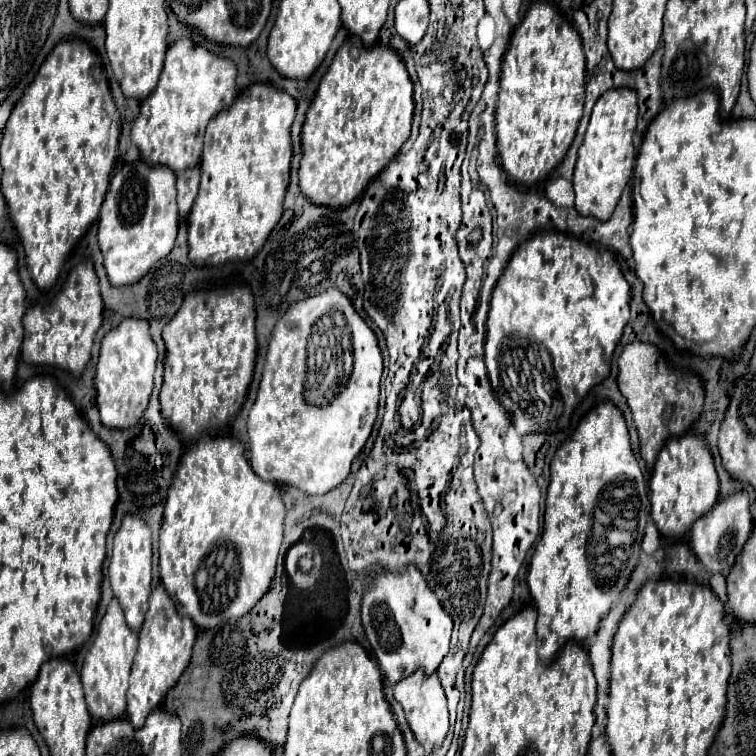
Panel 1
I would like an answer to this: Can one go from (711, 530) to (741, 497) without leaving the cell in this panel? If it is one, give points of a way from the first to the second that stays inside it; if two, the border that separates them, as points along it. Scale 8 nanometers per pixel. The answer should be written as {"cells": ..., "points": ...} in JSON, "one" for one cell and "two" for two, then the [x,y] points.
{"cells":"one","points":[[728,517]]}

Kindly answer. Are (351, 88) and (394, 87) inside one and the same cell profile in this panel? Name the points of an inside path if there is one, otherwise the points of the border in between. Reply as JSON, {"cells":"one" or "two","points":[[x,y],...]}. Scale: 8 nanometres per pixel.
{"cells":"one","points":[[375,87]]}

